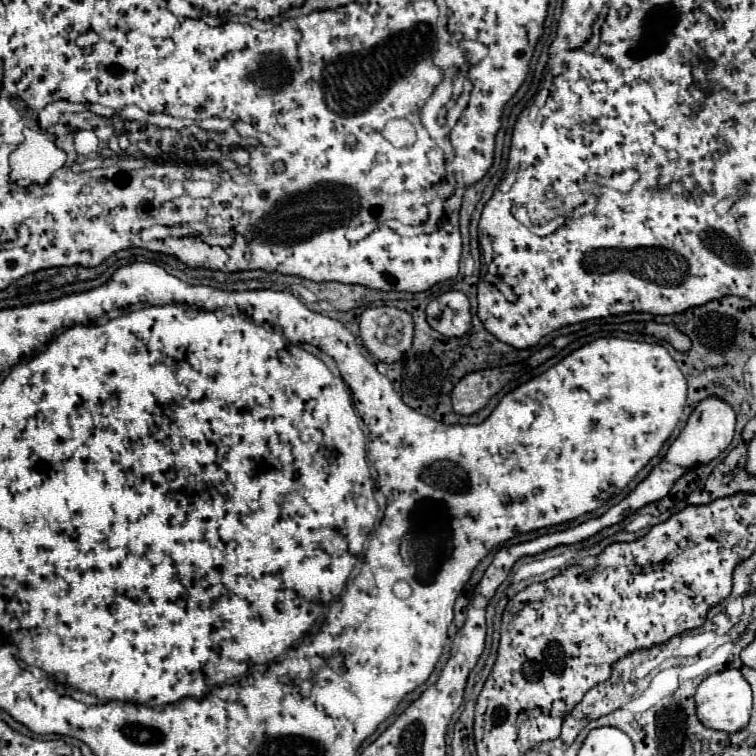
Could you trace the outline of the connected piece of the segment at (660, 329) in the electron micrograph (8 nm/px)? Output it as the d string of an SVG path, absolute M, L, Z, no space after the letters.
M650 321L650 323L646 323L646 333L656 337L656 339L668 341L676 351L688 351L690 349L690 339L672 325L662 325L662 323Z

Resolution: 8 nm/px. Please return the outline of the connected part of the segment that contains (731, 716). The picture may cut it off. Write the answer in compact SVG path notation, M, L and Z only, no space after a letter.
M726 669L726 671L714 673L708 679L704 679L698 685L694 701L696 701L698 719L710 729L724 731L724 733L736 733L736 731L744 729L750 721L752 691L750 691L750 685L746 683L746 679L742 677L742 673L738 669Z

